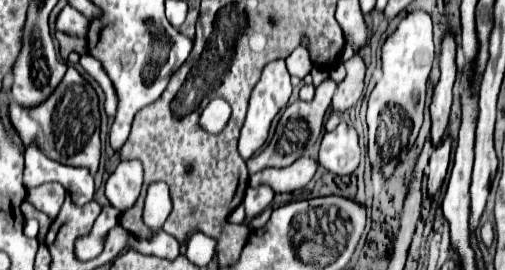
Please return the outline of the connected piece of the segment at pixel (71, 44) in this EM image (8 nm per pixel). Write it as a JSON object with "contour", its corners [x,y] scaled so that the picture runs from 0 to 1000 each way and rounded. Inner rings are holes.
{"contour":[[[111,119],[111,141],[119,156],[119,200],[131,222],[139,193],[154,193],[158,207],[170,200],[170,148],[154,141],[154,133],[135,133],[127,119]]]}

